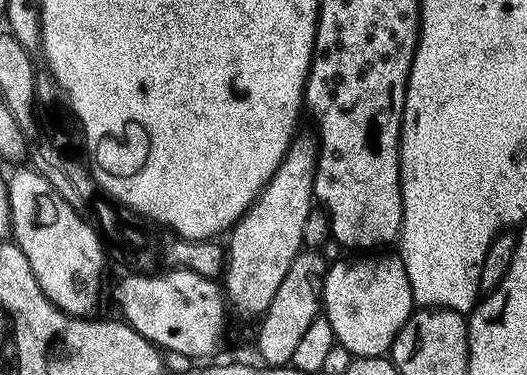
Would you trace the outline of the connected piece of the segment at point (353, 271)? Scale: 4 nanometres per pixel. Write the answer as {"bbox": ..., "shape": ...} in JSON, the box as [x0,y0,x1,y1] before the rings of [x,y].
{"bbox":[322,253,416,357],"shape":[[[371,253],[368,259],[343,259],[327,268],[322,310],[329,325],[333,325],[336,344],[349,349],[352,357],[386,356],[416,306],[402,259],[395,253],[383,254],[387,253]]]}

